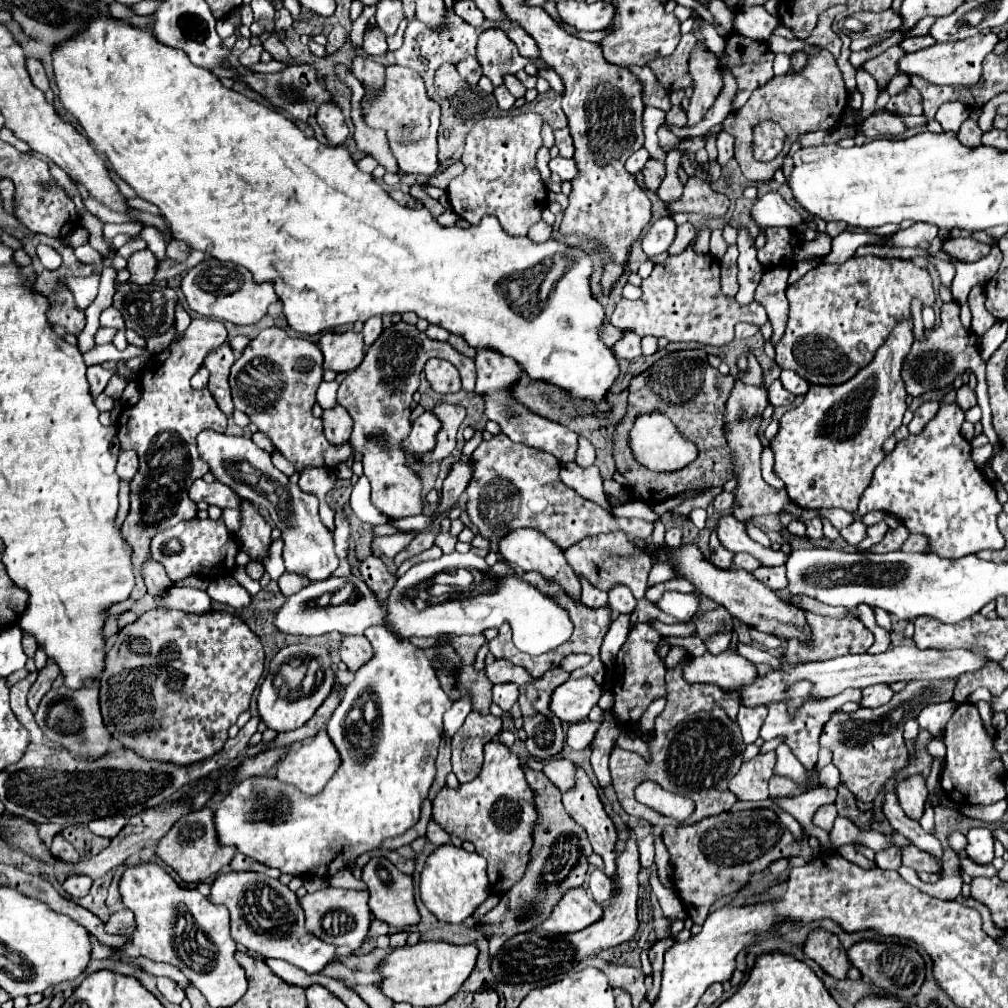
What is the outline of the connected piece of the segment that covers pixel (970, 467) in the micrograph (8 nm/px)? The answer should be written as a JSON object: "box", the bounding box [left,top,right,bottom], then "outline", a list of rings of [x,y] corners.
{"box":[856,403,1004,559],"outline":[[[956,403],[940,405],[938,415],[924,427],[920,435],[908,435],[906,439],[900,439],[894,451],[888,453],[884,461],[876,467],[872,483],[862,493],[856,513],[862,517],[870,511],[884,511],[900,517],[910,533],[926,535],[930,551],[946,559],[966,557],[982,549],[1002,549],[1004,539],[996,525],[996,517],[1002,511],[1002,505],[996,499],[992,483],[986,481],[984,473],[972,461],[972,447],[960,433],[962,423],[964,415]]]}

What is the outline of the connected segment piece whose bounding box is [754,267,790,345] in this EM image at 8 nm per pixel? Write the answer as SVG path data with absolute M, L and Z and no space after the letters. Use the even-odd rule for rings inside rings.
M790 267L768 269L764 273L764 277L756 289L756 297L754 297L768 311L768 319L772 321L772 327L774 327L774 333L772 333L774 345L784 335L784 327L788 321L788 299L784 295L784 291L788 287L788 275L790 275Z

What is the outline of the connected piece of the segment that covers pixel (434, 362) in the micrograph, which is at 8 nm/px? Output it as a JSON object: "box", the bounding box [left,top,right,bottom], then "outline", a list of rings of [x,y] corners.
{"box":[424,359,460,395],"outline":[[[430,359],[424,367],[424,373],[436,393],[446,395],[460,391],[460,375],[452,363],[444,359]]]}

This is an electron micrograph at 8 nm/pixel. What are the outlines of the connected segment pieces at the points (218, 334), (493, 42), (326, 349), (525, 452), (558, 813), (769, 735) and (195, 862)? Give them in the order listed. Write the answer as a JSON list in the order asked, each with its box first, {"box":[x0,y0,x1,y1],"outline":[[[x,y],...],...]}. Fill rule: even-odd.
[{"box":[118,319,228,599],"outline":[[[192,319],[184,337],[172,343],[162,353],[154,355],[146,369],[140,373],[142,397],[134,407],[122,409],[118,419],[118,439],[122,449],[134,449],[140,457],[140,469],[130,481],[130,513],[122,523],[122,533],[132,545],[136,589],[132,599],[146,595],[146,583],[142,579],[142,567],[150,555],[150,541],[158,531],[180,523],[182,519],[194,519],[198,513],[196,503],[188,497],[188,489],[194,479],[204,477],[210,469],[198,455],[196,435],[204,429],[218,433],[226,431],[226,415],[218,411],[208,389],[196,391],[190,385],[192,375],[202,367],[204,357],[218,349],[228,339],[226,327],[216,319]]]},{"box":[476,29,552,87],"outline":[[[498,29],[484,31],[480,35],[476,57],[482,65],[482,73],[490,79],[494,87],[500,87],[504,83],[504,75],[508,73],[514,75],[528,64],[552,69],[541,58],[528,59],[518,55],[518,49],[514,47],[514,43],[506,37],[504,31],[498,31]]]},{"box":[318,333,364,373],"outline":[[[324,333],[318,341],[324,355],[324,369],[348,373],[364,359],[364,341],[360,333]]]},{"box":[466,433,654,551],"outline":[[[504,433],[482,441],[472,453],[472,479],[468,483],[466,513],[478,527],[478,533],[488,541],[498,541],[508,531],[530,527],[542,531],[552,543],[566,551],[574,543],[590,535],[622,529],[630,537],[650,539],[654,527],[644,519],[620,519],[606,509],[580,497],[574,489],[560,481],[560,463],[554,455],[506,439]]]},{"box":[476,765,592,955],"outline":[[[522,765],[522,769],[528,785],[534,791],[534,807],[538,811],[538,823],[534,825],[534,847],[530,851],[530,863],[524,877],[516,883],[516,887],[510,887],[510,891],[500,899],[498,907],[480,917],[480,925],[476,925],[488,939],[490,955],[494,955],[510,937],[532,931],[538,927],[538,923],[544,923],[550,917],[554,903],[558,903],[558,899],[570,887],[580,887],[584,883],[588,857],[592,853],[584,829],[564,811],[558,787],[542,771],[532,771],[526,765]]]},{"box":[760,689,862,773],"outline":[[[856,689],[842,691],[840,695],[830,697],[830,699],[824,699],[824,701],[804,703],[804,705],[796,711],[796,715],[788,715],[784,703],[770,703],[770,705],[768,705],[768,717],[766,717],[764,725],[762,725],[760,737],[762,737],[764,741],[770,741],[770,739],[780,737],[780,739],[792,749],[792,753],[798,757],[798,761],[806,767],[806,771],[812,773],[812,771],[814,771],[814,765],[816,765],[816,761],[818,761],[818,747],[820,747],[820,745],[818,745],[818,737],[820,737],[820,733],[822,733],[824,723],[830,721],[830,715],[832,715],[834,711],[838,711],[846,701],[858,701],[858,699],[862,699],[862,691],[860,691],[860,689],[858,689],[858,691],[856,691]]]},{"box":[154,807,236,883],"outline":[[[204,807],[200,811],[186,813],[184,819],[178,819],[178,823],[174,823],[174,827],[158,841],[154,855],[162,859],[166,865],[170,865],[184,883],[204,883],[210,881],[224,865],[228,865],[234,853],[236,853],[234,847],[218,845],[212,809]]]}]

